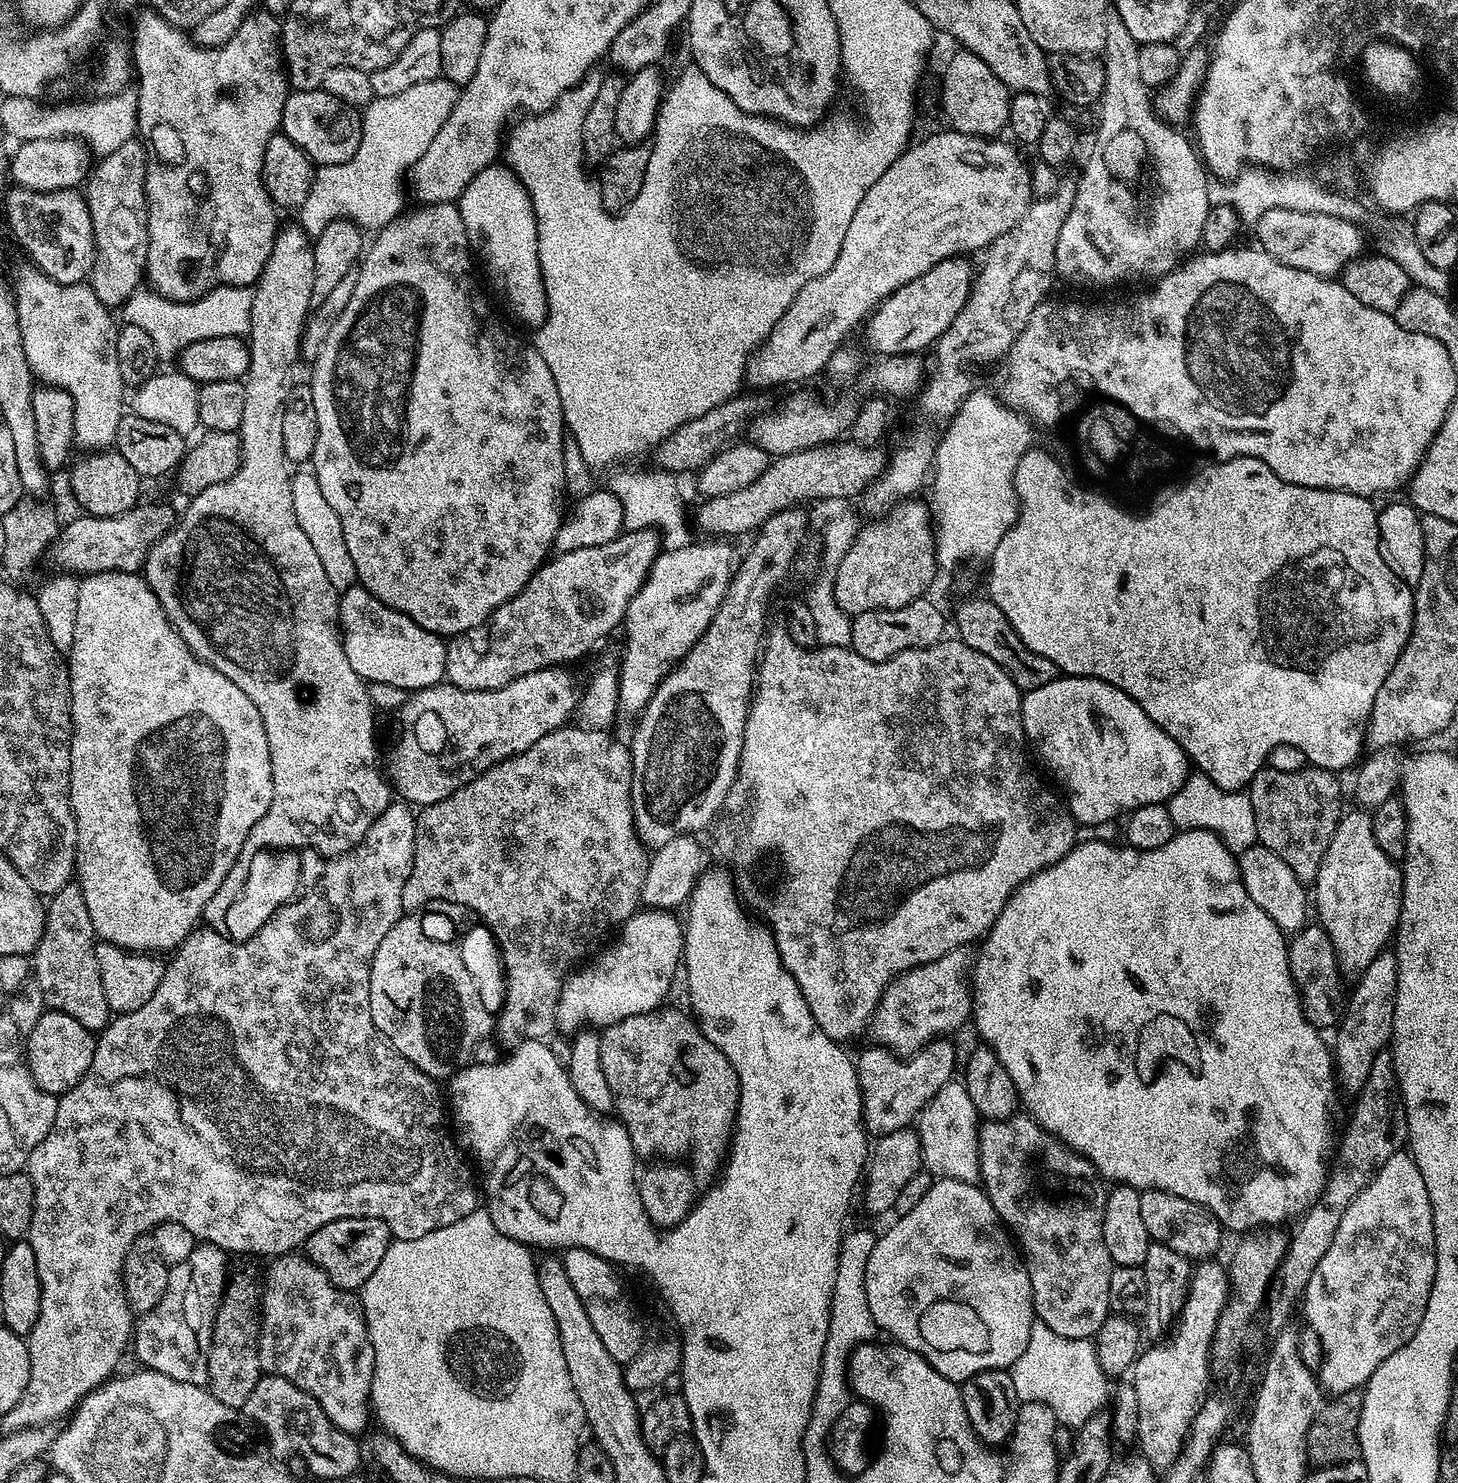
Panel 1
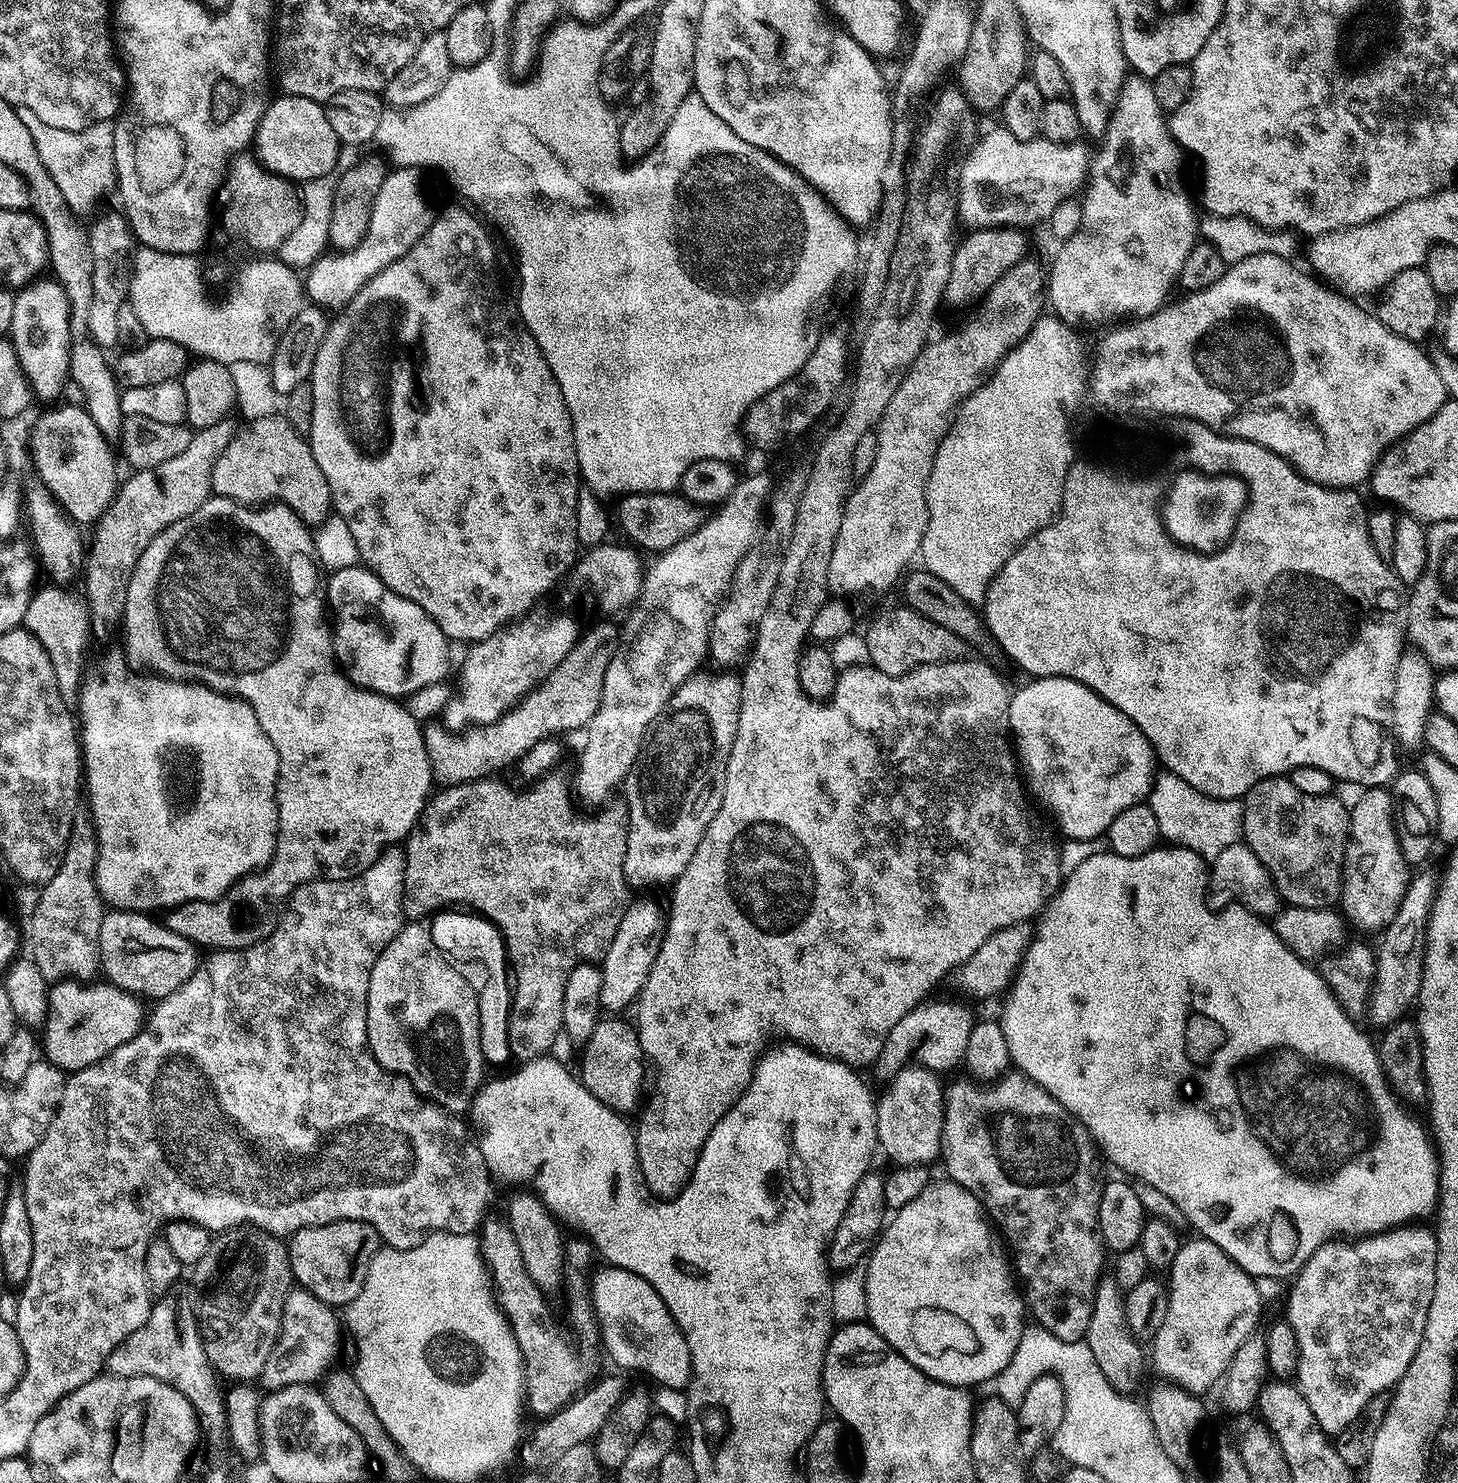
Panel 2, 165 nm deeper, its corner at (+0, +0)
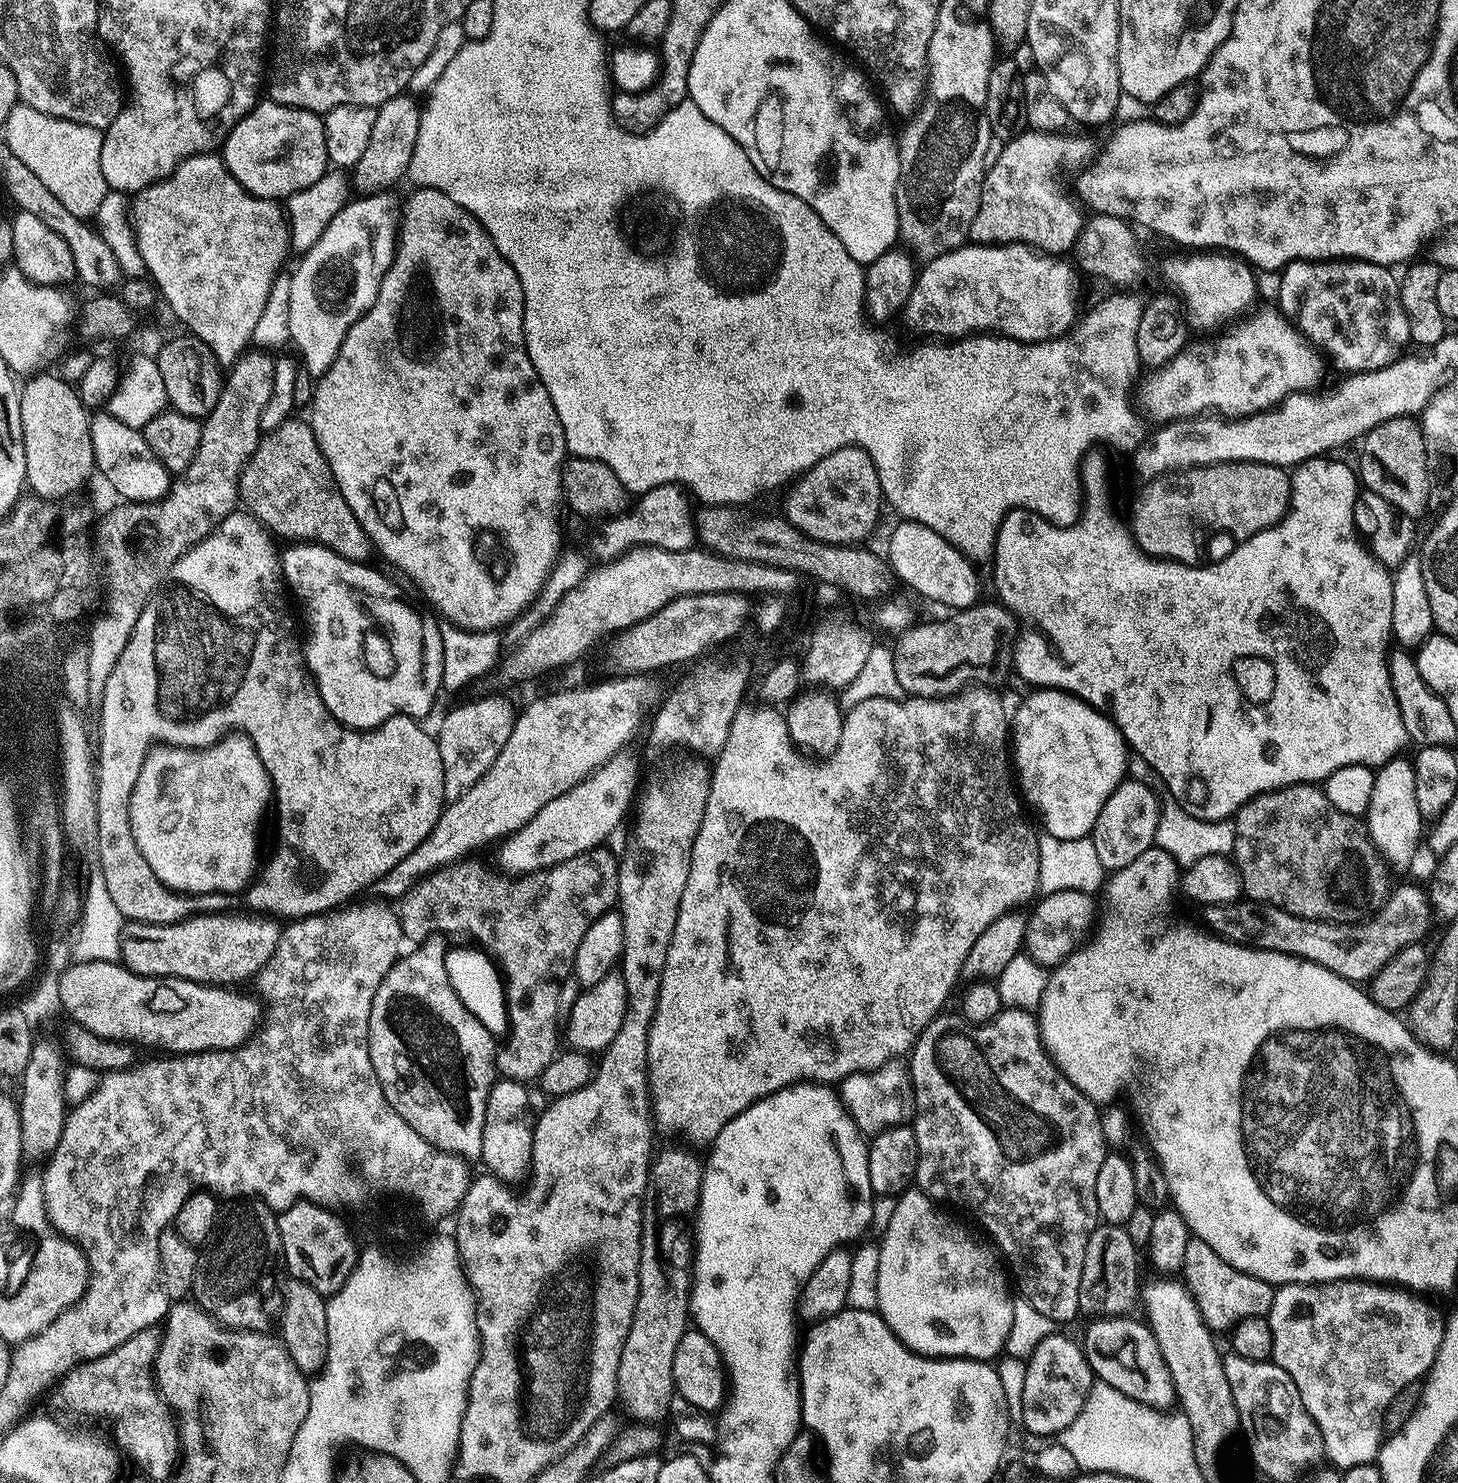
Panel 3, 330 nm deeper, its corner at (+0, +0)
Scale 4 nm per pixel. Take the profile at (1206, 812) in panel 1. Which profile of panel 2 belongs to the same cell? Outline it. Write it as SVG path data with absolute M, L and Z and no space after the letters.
M1160 770L1152 777L1146 803L1154 810L1161 837L1169 845L1194 850L1205 862L1211 862L1226 846L1241 843L1244 835L1244 805L1240 800L1223 800L1194 790L1178 774Z

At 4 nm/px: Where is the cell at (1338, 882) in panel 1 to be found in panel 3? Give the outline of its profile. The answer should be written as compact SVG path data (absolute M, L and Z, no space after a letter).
M1404 759L1388 760L1375 769L1374 791L1370 794L1370 806L1366 813L1368 837L1392 870L1411 866L1420 848L1420 835L1423 837L1426 832L1426 821L1418 810L1418 798L1414 794L1412 760Z

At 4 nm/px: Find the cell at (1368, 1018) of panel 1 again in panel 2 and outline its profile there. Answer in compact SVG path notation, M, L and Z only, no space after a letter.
M1420 872L1411 877L1406 890L1406 898L1402 898L1402 906L1398 906L1398 914L1383 929L1380 948L1376 952L1376 986L1372 989L1372 1001L1368 1003L1367 1015L1373 1016L1380 1026L1393 1024L1401 1019L1408 1007L1417 1003L1422 974L1424 973L1424 951L1426 949L1426 929L1429 916L1436 901L1438 878L1432 872Z

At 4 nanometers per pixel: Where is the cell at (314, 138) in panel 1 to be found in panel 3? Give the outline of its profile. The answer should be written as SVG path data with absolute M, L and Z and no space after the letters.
M267 98L261 99L255 108L247 112L230 130L222 145L224 164L238 178L238 182L247 192L277 202L295 194L298 190L306 190L306 186L315 186L325 178L324 171L330 168L326 154L326 134L324 121L317 113L307 112L301 108L291 108L275 104Z

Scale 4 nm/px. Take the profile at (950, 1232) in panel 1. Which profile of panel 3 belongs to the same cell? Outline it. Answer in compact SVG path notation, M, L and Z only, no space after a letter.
M915 1186L901 1192L893 1204L896 1205L888 1216L884 1237L878 1240L880 1257L876 1307L881 1318L890 1326L892 1333L919 1356L985 1362L991 1361L991 1356L999 1357L1004 1352L1006 1334L1010 1334L1010 1322L1014 1318L1014 1296L1008 1293L1010 1280L997 1249L987 1239L979 1240L962 1221L943 1212L937 1201Z

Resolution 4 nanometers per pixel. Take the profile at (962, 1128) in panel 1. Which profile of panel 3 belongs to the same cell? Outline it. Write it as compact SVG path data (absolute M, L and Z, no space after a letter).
M900 1062L884 1064L872 1072L855 1072L839 1081L838 1095L865 1137L871 1138L887 1128L907 1125L913 1119L916 1098L912 1093L912 1074L902 1065Z

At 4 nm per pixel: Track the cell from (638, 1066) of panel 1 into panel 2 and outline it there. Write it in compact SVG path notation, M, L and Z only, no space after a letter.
M602 1018L594 1026L594 1034L583 1041L584 1053L580 1056L578 1079L606 1106L616 1112L628 1114L636 1104L640 1083L646 1080L646 1061L640 1050L640 1039L636 1037L635 1027L624 1018Z

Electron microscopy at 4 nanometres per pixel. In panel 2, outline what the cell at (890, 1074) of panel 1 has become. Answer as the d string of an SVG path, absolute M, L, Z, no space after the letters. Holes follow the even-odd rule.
M929 999L920 1004L906 1018L898 1021L898 1026L890 1030L886 1042L880 1051L879 1063L885 1064L889 1070L895 1070L907 1065L915 1057L925 1068L941 1070L952 1068L961 1063L966 1054L966 1042L970 1038L970 1030L974 1023L973 1009L959 1004L956 1000ZM916 1055L916 1056L912 1056ZM912 1056L912 1057L911 1057Z

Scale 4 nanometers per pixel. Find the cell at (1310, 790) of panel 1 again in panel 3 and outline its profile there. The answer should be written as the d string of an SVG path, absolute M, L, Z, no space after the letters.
M1291 784L1285 788L1276 788L1273 792L1259 792L1252 800L1248 800L1239 808L1234 817L1236 837L1231 855L1234 857L1236 869L1240 872L1240 881L1244 887L1243 895L1247 899L1256 901L1257 904L1269 904L1275 908L1286 910L1298 918L1310 918L1311 920L1328 920L1331 924L1359 924L1367 920L1373 912L1377 912L1388 900L1390 883L1388 875L1390 869L1384 863L1376 847L1372 845L1372 839L1368 837L1368 825L1361 817L1342 814L1338 806L1330 806L1323 787L1316 784Z

